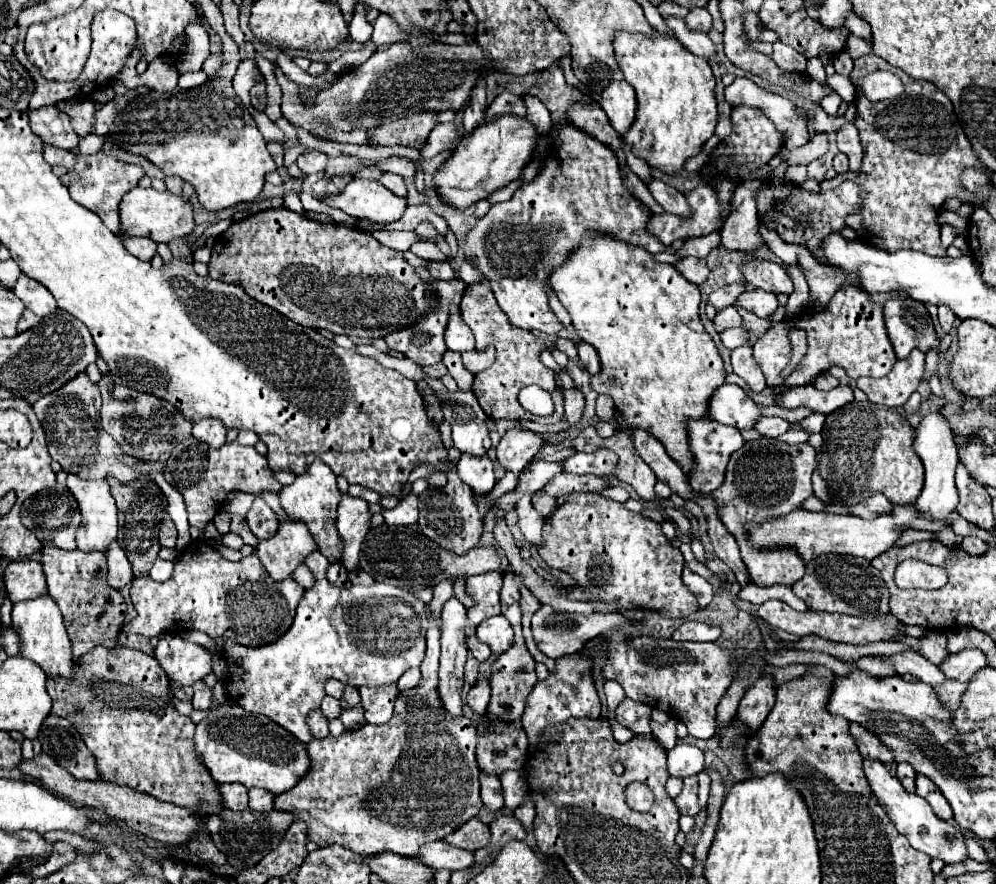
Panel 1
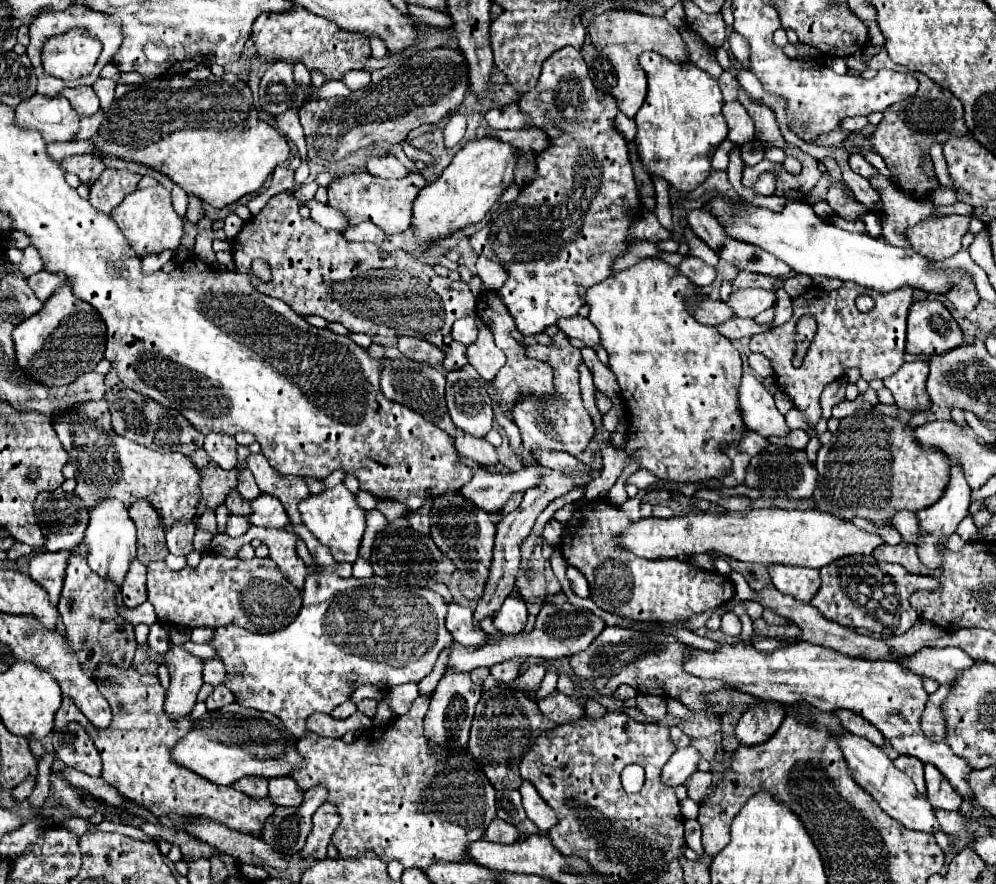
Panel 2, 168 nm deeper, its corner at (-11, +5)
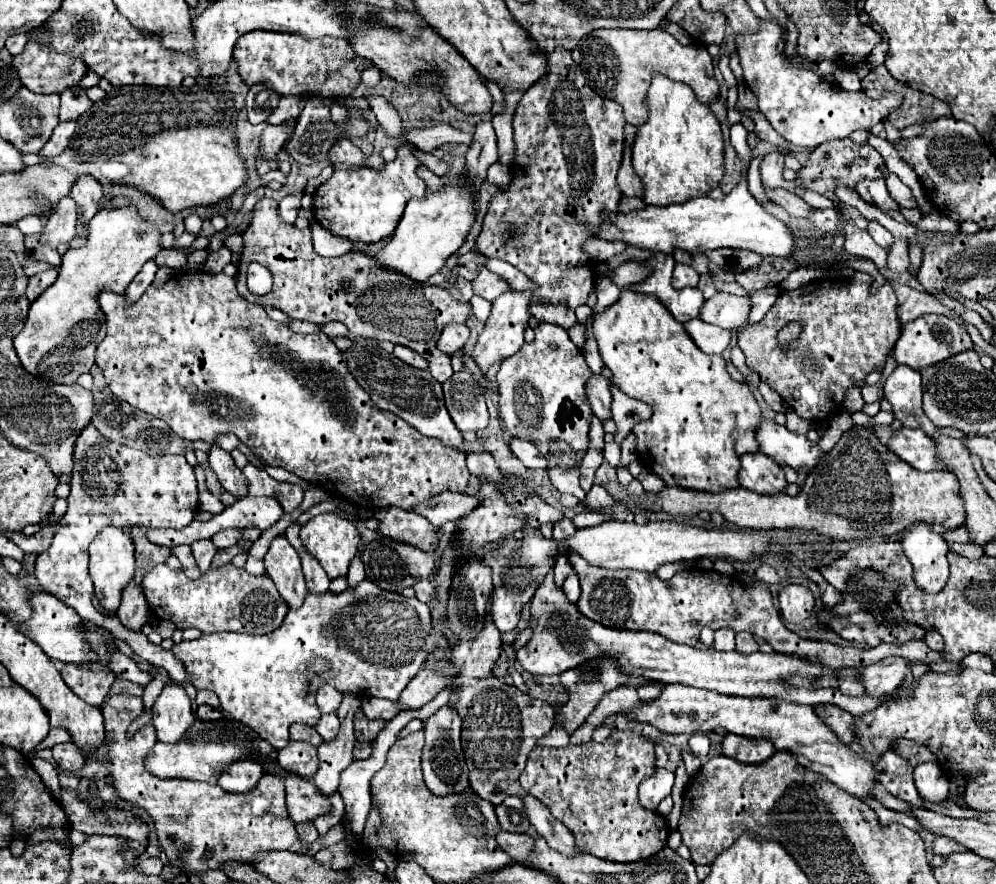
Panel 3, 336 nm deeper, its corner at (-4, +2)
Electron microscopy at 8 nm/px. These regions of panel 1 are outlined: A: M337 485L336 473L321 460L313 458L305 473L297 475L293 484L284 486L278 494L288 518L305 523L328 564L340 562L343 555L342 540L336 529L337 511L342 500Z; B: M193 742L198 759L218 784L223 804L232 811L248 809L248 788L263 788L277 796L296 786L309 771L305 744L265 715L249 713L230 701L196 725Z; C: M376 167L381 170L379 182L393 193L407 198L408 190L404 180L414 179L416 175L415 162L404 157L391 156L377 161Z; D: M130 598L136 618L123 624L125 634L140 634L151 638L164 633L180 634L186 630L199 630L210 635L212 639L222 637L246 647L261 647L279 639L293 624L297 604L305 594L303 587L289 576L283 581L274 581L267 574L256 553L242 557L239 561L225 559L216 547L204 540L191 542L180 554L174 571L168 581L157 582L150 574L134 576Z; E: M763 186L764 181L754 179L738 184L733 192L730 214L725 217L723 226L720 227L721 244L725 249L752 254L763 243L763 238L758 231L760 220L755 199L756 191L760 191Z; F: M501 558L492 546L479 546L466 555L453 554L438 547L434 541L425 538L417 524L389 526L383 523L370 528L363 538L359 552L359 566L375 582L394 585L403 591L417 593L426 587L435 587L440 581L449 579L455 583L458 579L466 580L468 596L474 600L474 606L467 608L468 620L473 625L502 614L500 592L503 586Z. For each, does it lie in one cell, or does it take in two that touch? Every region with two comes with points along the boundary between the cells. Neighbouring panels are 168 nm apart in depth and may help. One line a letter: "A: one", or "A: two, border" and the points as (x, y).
A: one
B: two, border (218, 785), (239, 782), (247, 788)
C: two, border (381, 172), (389, 171), (396, 173), (403, 180)
D: one
E: one
F: two, border (500, 571), (483, 571), (472, 575), (466, 580)

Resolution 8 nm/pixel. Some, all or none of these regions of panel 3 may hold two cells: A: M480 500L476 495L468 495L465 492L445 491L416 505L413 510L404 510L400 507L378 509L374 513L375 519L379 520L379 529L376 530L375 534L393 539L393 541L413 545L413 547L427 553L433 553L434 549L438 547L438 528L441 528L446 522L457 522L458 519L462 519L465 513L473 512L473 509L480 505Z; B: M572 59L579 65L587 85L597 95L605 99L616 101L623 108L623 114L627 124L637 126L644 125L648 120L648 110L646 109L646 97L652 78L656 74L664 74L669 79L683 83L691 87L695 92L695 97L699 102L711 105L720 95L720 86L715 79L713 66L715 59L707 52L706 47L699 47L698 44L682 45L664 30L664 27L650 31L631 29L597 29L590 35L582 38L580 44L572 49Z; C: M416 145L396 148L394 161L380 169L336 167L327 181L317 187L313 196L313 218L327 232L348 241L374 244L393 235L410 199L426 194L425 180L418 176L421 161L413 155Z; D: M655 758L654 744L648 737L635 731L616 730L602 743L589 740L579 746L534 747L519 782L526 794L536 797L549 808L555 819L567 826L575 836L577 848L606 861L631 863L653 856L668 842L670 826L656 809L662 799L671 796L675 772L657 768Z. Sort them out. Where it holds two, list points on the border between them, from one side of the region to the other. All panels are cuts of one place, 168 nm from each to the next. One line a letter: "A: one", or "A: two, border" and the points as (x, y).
A: two, border (411, 510), (424, 516), (438, 527)
B: one
C: one
D: two, border (657, 768), (637, 787), (636, 794), (637, 801), (643, 807), (655, 811)

